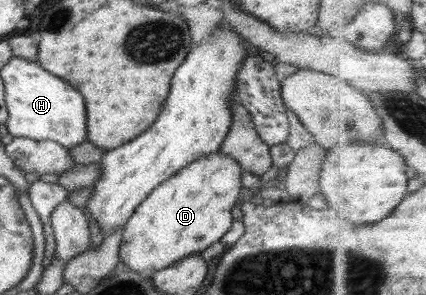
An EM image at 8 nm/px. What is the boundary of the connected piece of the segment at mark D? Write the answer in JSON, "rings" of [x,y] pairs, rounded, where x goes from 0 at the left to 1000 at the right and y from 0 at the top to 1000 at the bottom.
{"rings":[[[516,512],[479,525],[446,553],[439,566],[415,580],[406,600],[390,607],[359,641],[317,708],[312,729],[291,763],[286,824],[279,847],[282,885],[308,919],[357,932],[366,919],[387,912],[432,871],[477,854],[491,834],[514,820],[547,763],[542,708],[563,688],[568,586],[573,573],[535,525]]]}

